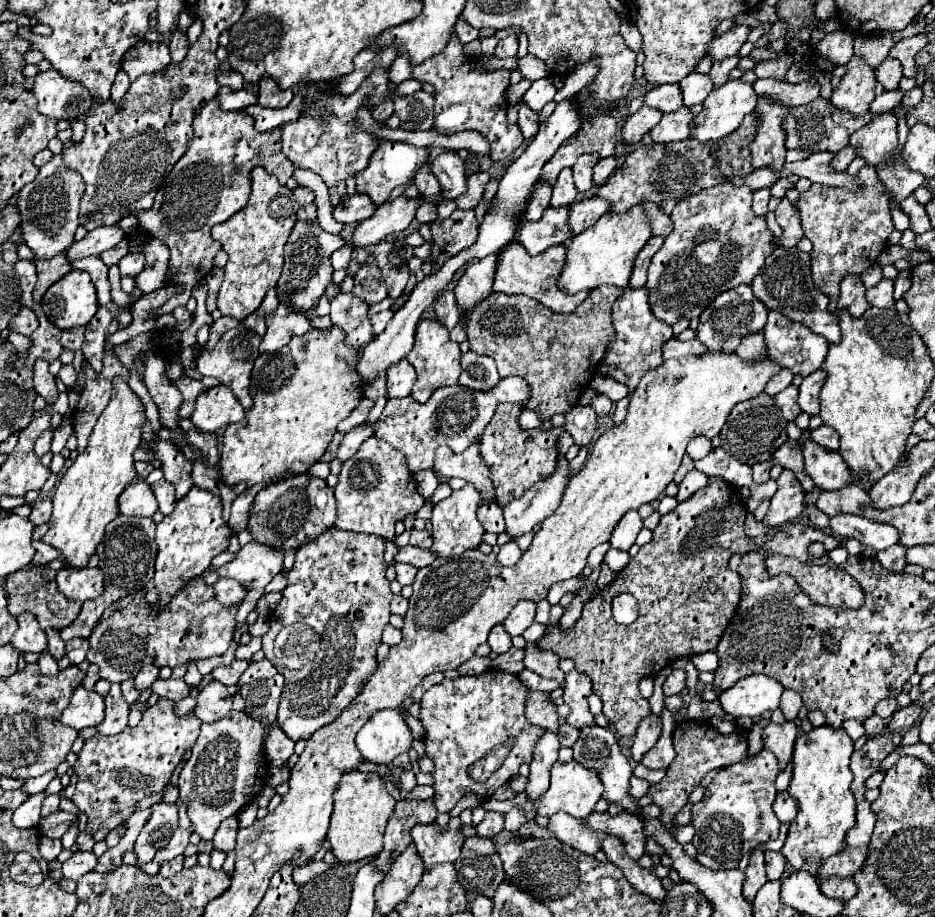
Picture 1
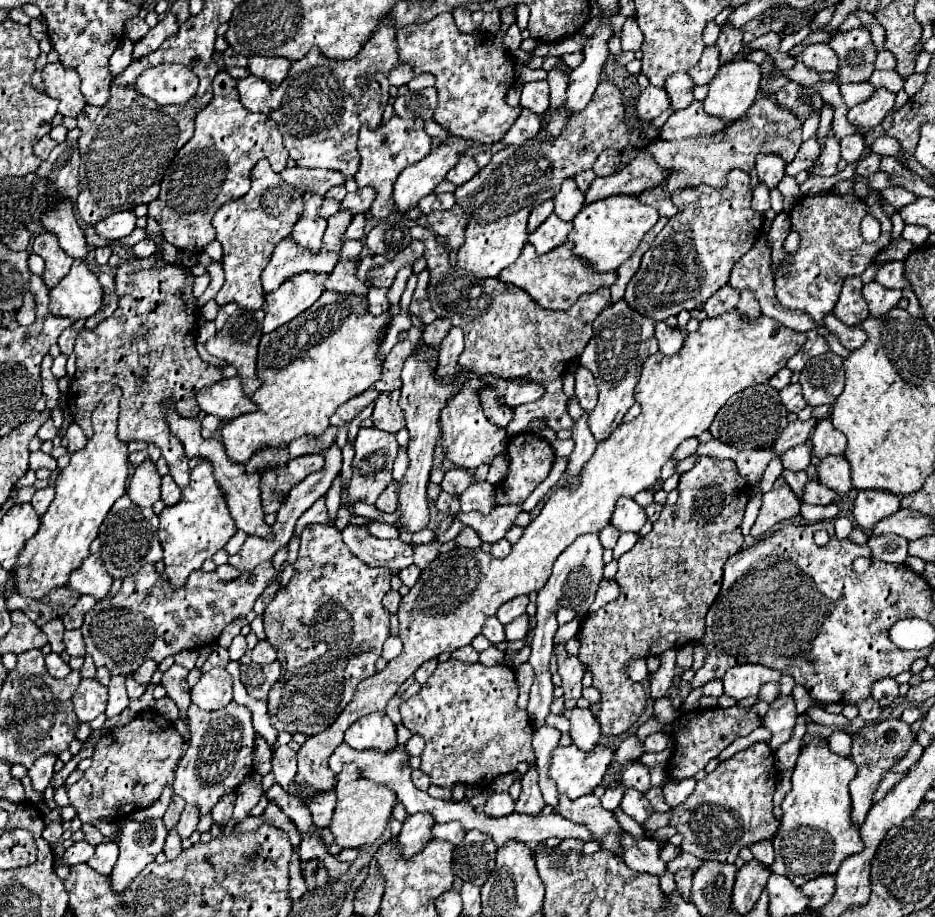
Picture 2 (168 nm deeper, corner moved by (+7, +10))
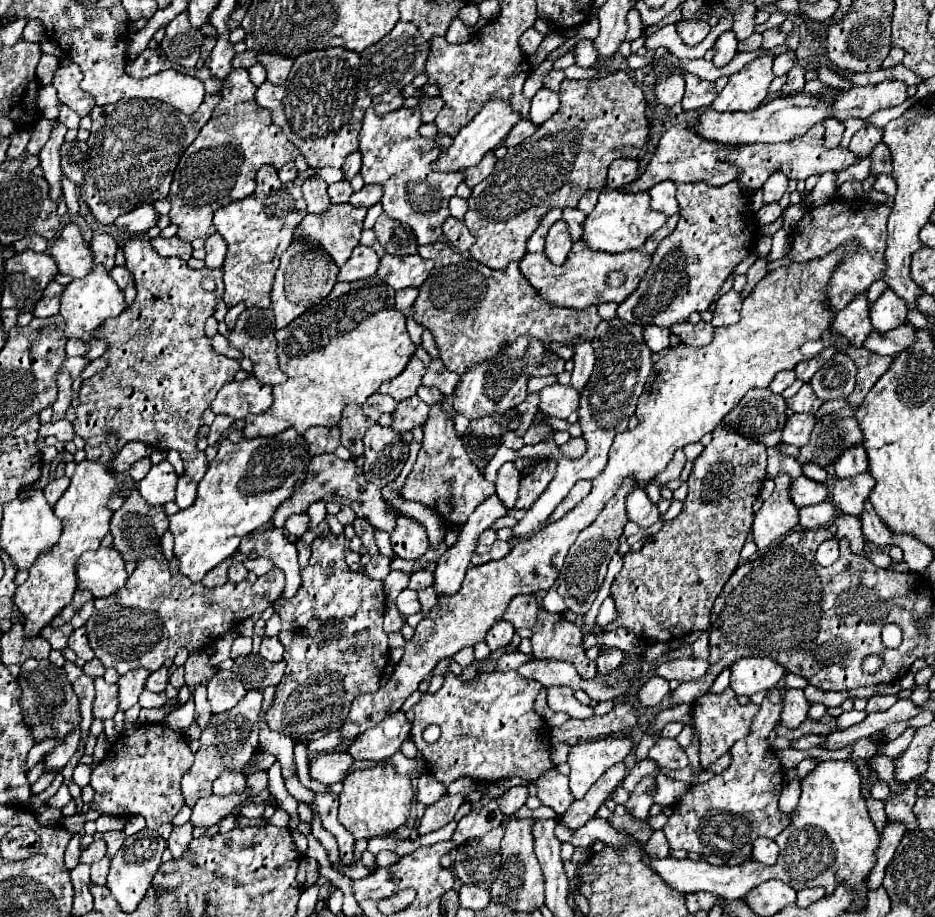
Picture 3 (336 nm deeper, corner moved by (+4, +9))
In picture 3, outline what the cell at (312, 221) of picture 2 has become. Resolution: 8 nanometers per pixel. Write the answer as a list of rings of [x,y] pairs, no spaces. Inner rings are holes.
[[[312,173],[308,179],[304,179],[302,193],[308,203],[308,213],[324,213],[328,209],[330,197],[328,197],[326,189],[328,189],[328,185],[316,173]]]

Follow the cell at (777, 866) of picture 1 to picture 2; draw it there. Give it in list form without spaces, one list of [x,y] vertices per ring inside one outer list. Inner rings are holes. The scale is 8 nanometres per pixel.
[[[763,840],[763,842],[757,842],[751,846],[751,852],[753,852],[753,858],[763,862],[765,866],[771,866],[773,864],[773,846],[769,840]]]

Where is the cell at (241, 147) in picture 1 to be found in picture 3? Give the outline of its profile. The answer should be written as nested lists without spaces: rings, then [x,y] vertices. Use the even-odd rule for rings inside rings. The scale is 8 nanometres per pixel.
[[[232,69],[224,81],[222,99],[212,113],[212,119],[202,127],[196,141],[184,151],[178,169],[174,171],[174,181],[170,189],[172,211],[170,219],[180,227],[178,237],[192,243],[194,239],[206,239],[216,229],[212,225],[212,215],[218,207],[228,205],[236,199],[244,199],[254,193],[256,171],[264,164],[280,169],[288,161],[294,161],[300,155],[300,149],[292,145],[282,129],[274,123],[270,113],[262,109],[256,99],[256,85],[250,81],[246,69]],[[212,149],[212,151],[208,151]],[[230,149],[232,157],[222,155],[222,161],[216,161],[214,153]],[[190,171],[190,173],[188,173]],[[176,203],[176,205],[174,205]]]

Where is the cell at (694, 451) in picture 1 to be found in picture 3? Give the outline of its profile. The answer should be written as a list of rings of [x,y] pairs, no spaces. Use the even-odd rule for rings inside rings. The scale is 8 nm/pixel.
[[[678,449],[678,451],[674,453],[672,461],[668,463],[668,467],[666,467],[664,471],[660,471],[654,479],[656,479],[660,485],[664,485],[664,483],[668,483],[668,481],[678,479],[678,477],[680,477],[680,473],[682,473],[682,469],[684,469],[684,463],[686,463],[686,455],[684,455],[684,451],[682,451],[682,449]]]

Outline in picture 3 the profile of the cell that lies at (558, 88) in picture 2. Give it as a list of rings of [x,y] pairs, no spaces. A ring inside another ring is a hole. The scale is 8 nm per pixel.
[[[616,71],[614,75],[608,75],[608,77],[604,77],[604,79],[592,79],[592,81],[588,81],[588,79],[584,79],[584,81],[566,79],[566,81],[562,81],[562,87],[560,87],[560,93],[558,93],[558,95],[560,95],[560,109],[558,109],[558,113],[556,113],[552,119],[548,119],[546,123],[542,123],[532,137],[528,137],[526,141],[522,141],[522,143],[516,145],[516,147],[510,147],[508,153],[504,155],[504,159],[500,159],[500,161],[496,163],[494,173],[492,173],[486,181],[482,181],[480,185],[476,185],[476,187],[472,189],[472,197],[468,199],[470,209],[468,209],[466,217],[464,217],[464,223],[466,223],[466,227],[470,229],[470,233],[476,237],[476,243],[472,245],[470,255],[472,255],[476,261],[488,265],[490,269],[504,269],[510,261],[522,259],[524,253],[526,253],[526,243],[528,243],[530,235],[536,231],[536,227],[540,225],[540,219],[542,219],[550,209],[554,209],[554,207],[562,207],[562,209],[564,209],[564,207],[576,207],[578,201],[580,201],[580,197],[582,197],[586,191],[590,191],[590,189],[602,191],[602,189],[606,187],[606,173],[608,173],[608,167],[612,165],[612,161],[616,161],[616,159],[620,159],[620,157],[624,157],[624,159],[636,159],[638,153],[640,153],[640,149],[642,149],[642,145],[644,145],[644,139],[646,139],[646,135],[648,135],[648,131],[650,131],[650,129],[648,129],[648,119],[646,119],[646,115],[644,115],[644,111],[646,111],[644,93],[642,93],[642,89],[628,77],[626,71]]]

